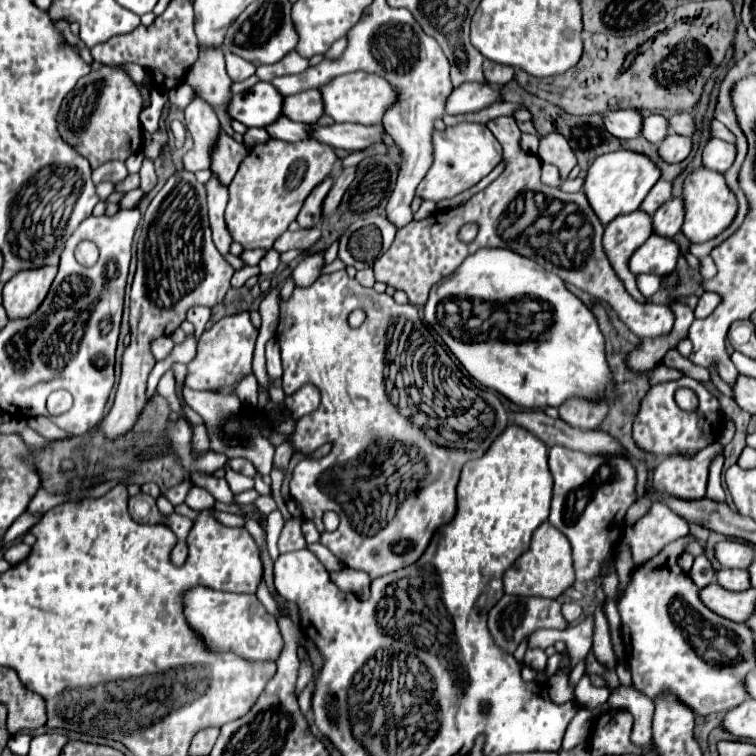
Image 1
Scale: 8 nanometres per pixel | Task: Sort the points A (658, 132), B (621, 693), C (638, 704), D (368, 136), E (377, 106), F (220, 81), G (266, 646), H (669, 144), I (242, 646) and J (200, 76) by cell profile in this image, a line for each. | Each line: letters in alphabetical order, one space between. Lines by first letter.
A
B C
D
E
F J
G I
H

